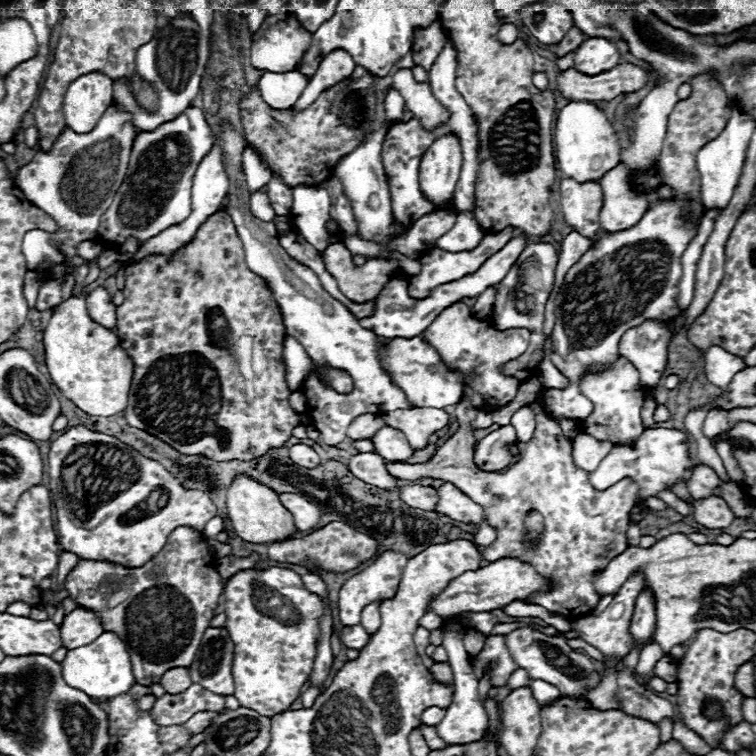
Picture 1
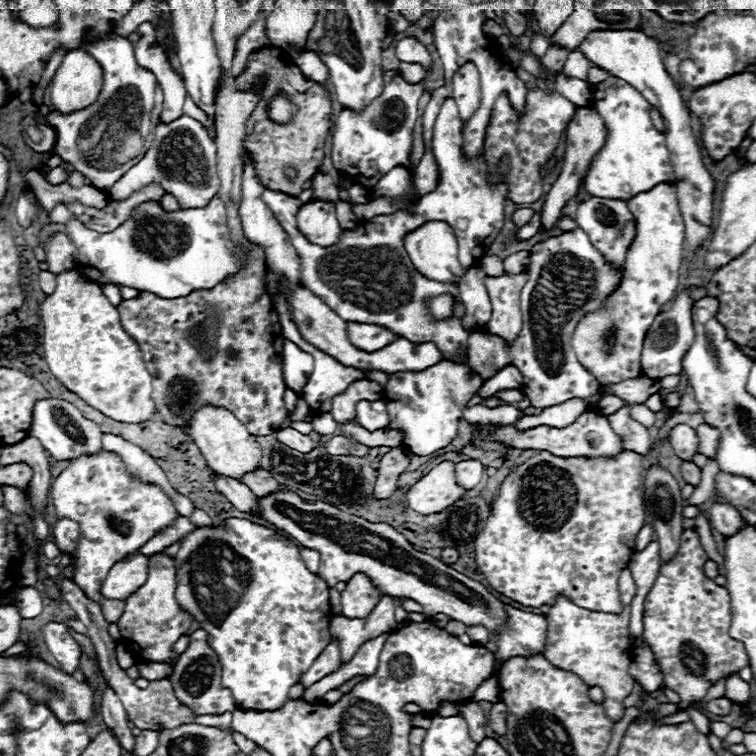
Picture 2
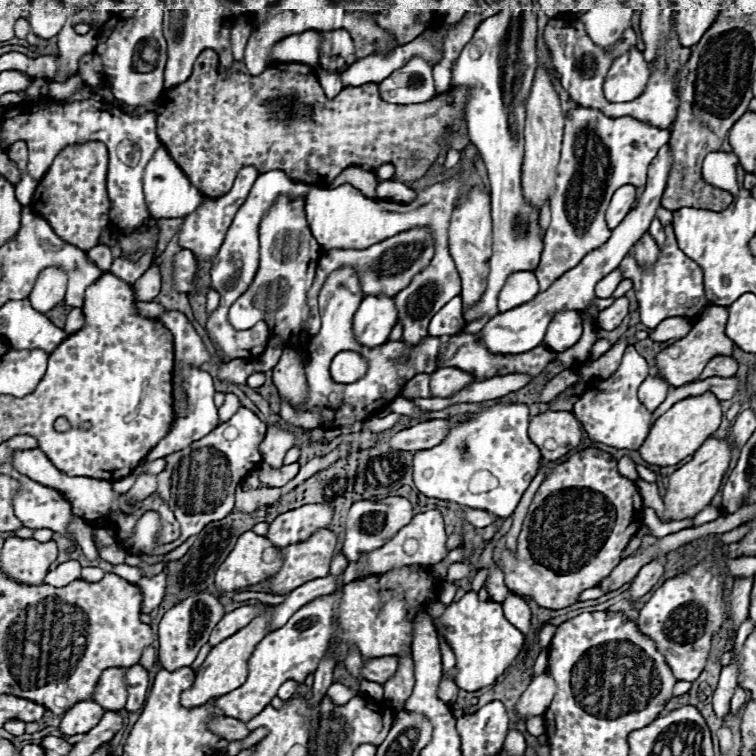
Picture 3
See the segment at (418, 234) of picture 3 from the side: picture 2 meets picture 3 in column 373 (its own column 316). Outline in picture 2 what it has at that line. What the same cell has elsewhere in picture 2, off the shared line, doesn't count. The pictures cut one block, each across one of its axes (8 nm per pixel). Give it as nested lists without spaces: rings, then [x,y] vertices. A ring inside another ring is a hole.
[[[448,98],[434,122],[432,128],[432,154],[438,164],[438,186],[430,194],[418,198],[418,202],[410,210],[400,210],[390,216],[374,216],[356,226],[356,230],[344,230],[338,244],[330,248],[322,248],[310,244],[308,238],[298,230],[296,214],[300,208],[300,200],[296,196],[286,196],[284,192],[262,194],[262,200],[274,212],[280,226],[290,236],[290,242],[298,250],[302,260],[302,284],[312,290],[316,296],[324,300],[338,316],[346,322],[362,322],[362,324],[382,324],[390,328],[394,334],[422,344],[434,342],[442,352],[444,360],[454,364],[466,364],[466,348],[468,338],[474,332],[484,332],[484,326],[476,326],[474,330],[466,330],[462,326],[464,304],[458,298],[458,290],[452,284],[438,284],[434,280],[426,280],[422,274],[414,270],[410,258],[402,246],[402,238],[406,232],[440,220],[446,222],[458,242],[458,260],[464,268],[476,264],[490,242],[498,236],[504,226],[504,200],[508,196],[508,188],[504,184],[494,186],[486,180],[486,162],[482,158],[474,160],[474,164],[466,164],[462,158],[462,122],[458,116],[456,102]],[[440,294],[454,294],[454,314],[444,320],[436,320],[430,316],[424,306],[428,298]]]

